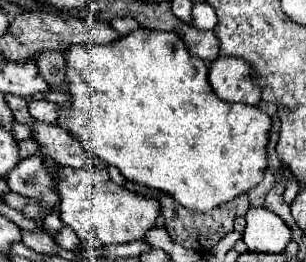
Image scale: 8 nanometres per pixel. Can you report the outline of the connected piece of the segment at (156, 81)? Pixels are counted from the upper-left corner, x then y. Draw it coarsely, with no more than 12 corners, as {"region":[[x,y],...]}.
{"region":[[175,32],[69,46],[61,126],[207,212],[263,180],[271,116]]}

